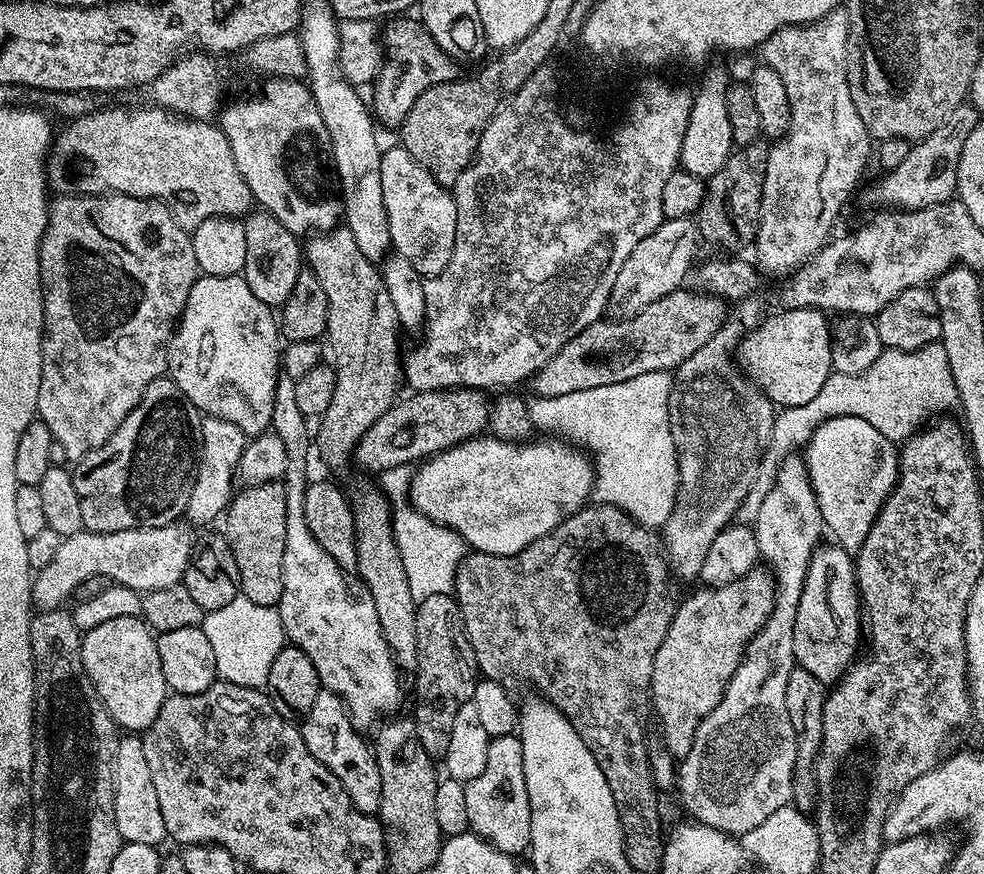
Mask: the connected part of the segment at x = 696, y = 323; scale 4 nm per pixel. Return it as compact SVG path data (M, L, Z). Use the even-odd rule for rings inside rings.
M677 290L666 294L666 298L658 298L658 302L650 302L646 310L638 310L638 314L623 318L601 318L596 323L586 326L558 354L551 356L530 378L533 397L558 398L558 394L574 394L574 390L590 390L594 386L610 386L614 382L626 382L626 378L638 378L638 374L651 372L671 373L690 354L702 350L714 334L724 325L730 315L729 305L718 296L710 296L699 290L684 292Z

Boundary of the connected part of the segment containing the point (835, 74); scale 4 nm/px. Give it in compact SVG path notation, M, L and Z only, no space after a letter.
M834 11L815 24L789 24L786 28L779 28L764 41L762 51L763 63L772 67L786 86L790 118L788 132L768 150L762 186L762 214L754 241L754 260L761 273L773 272L779 278L784 278L820 253L828 243L844 203L851 198L856 183L863 178L868 159L873 159L874 141L868 135L862 118L858 118L858 110L854 110L854 98L850 98L847 11Z

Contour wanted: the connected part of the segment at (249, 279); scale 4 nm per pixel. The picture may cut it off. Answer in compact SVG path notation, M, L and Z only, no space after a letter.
M253 210L243 217L246 230L246 262L242 273L246 286L270 309L279 309L290 298L294 282L302 267L302 244L293 232L286 230L269 212Z

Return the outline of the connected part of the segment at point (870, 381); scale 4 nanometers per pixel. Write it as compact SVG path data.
M940 342L927 344L924 348L914 349L912 352L885 347L878 362L874 362L874 366L870 366L870 370L862 374L832 371L826 378L822 390L818 390L818 395L810 398L806 406L785 408L777 415L768 448L760 460L760 473L740 507L739 519L744 522L755 521L758 508L762 506L766 494L772 488L781 462L796 449L794 447L798 444L803 445L822 422L839 416L863 418L864 421L870 422L870 426L874 426L874 430L878 430L878 434L886 434L886 438L893 442L903 442L916 433L927 421L924 420L927 416L935 417L937 414L947 413L944 412L947 408L955 409L957 404L954 374L943 343Z

